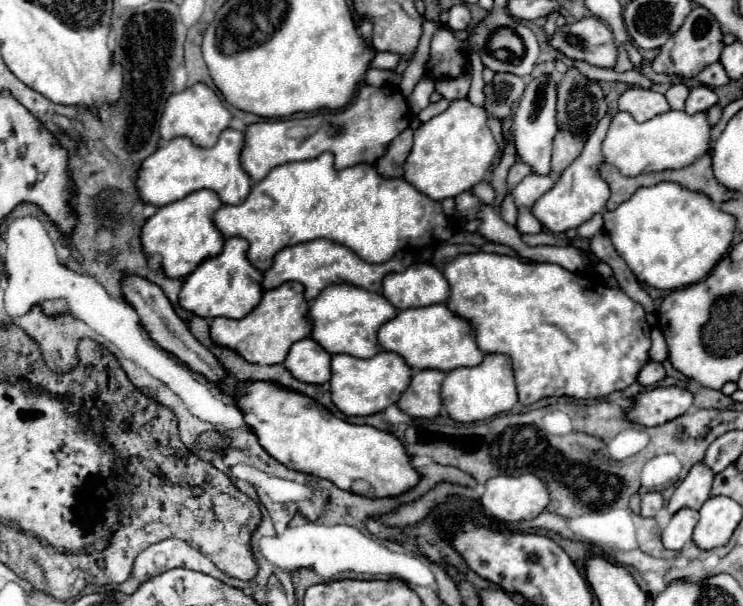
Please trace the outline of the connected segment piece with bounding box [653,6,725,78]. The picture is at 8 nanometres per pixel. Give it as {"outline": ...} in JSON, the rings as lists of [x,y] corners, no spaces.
{"outline":[[[697,6],[685,18],[679,32],[675,36],[671,36],[671,40],[659,50],[657,60],[653,60],[653,68],[655,68],[655,72],[669,72],[669,74],[677,74],[681,78],[693,78],[707,64],[719,60],[723,46],[725,44],[723,44],[723,32],[721,32],[719,22],[715,20],[715,16],[707,8]]]}

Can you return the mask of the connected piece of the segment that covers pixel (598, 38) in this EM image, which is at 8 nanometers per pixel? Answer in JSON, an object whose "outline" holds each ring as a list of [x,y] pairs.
{"outline":[[[589,16],[573,24],[565,24],[549,38],[551,46],[567,58],[589,62],[599,68],[613,68],[617,62],[617,46],[613,32],[599,18]]]}

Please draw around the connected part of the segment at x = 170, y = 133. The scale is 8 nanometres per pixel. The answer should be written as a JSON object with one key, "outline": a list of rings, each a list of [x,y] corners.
{"outline":[[[195,84],[179,94],[173,94],[167,104],[165,112],[161,116],[161,138],[163,140],[173,140],[179,136],[191,138],[197,146],[213,146],[219,138],[219,134],[229,128],[231,122],[231,112],[223,106],[219,96],[207,86],[207,84]]]}

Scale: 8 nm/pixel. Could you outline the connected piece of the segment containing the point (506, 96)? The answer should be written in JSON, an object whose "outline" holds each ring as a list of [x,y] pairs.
{"outline":[[[495,72],[493,82],[485,84],[483,94],[485,94],[485,112],[503,122],[511,116],[513,104],[523,96],[525,90],[525,80],[515,74],[505,74],[505,72]]]}

